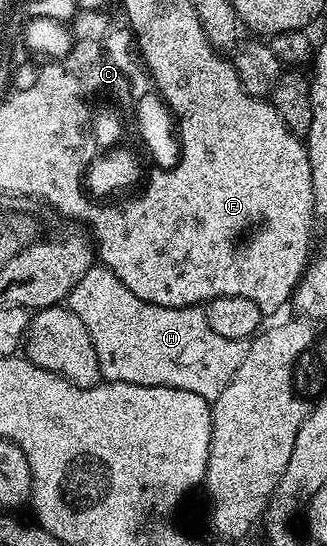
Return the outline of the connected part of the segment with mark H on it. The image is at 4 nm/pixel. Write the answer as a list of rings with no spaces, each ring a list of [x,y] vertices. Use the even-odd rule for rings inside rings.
[[[90,267],[71,289],[66,303],[84,321],[100,361],[102,379],[107,383],[186,389],[213,401],[224,393],[246,356],[247,344],[240,339],[220,337],[208,325],[205,310],[152,305],[136,297],[108,267]]]

